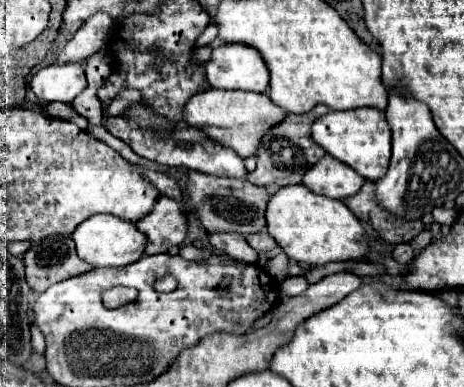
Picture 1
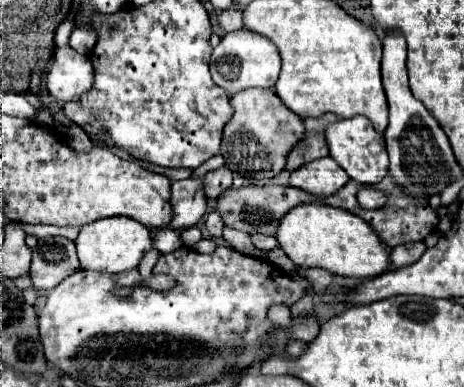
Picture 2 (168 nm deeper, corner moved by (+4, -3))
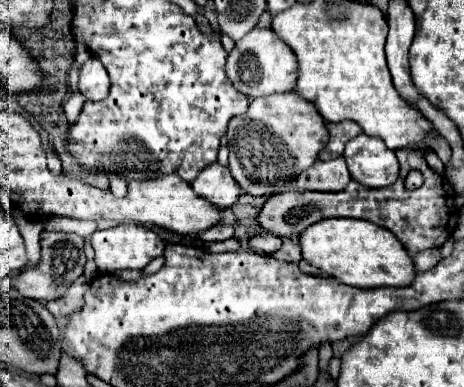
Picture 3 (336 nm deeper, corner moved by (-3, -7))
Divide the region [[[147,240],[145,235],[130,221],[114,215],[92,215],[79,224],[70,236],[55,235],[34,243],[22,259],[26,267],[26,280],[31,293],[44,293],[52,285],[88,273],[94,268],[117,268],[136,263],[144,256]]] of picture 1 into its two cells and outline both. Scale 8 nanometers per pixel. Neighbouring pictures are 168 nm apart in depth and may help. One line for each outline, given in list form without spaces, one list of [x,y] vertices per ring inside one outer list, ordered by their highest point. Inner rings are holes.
[[[108,214],[92,215],[79,224],[70,236],[73,238],[77,256],[94,268],[117,268],[136,263],[144,256],[147,244],[145,235],[137,229],[137,226]]]
[[[55,235],[34,243],[24,253],[26,280],[31,293],[44,293],[52,285],[88,273],[93,265],[82,261],[71,236]]]

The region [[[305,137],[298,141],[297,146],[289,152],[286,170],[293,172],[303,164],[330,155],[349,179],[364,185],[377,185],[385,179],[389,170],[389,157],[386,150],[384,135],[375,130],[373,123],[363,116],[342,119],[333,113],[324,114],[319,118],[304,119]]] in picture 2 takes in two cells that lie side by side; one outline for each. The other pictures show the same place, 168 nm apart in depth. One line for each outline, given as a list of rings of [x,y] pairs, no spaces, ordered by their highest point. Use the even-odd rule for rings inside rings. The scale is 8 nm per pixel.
[[[333,113],[324,114],[319,118],[304,119],[305,137],[298,141],[297,146],[294,146],[293,150],[289,152],[286,170],[293,172],[303,164],[329,155],[329,145],[325,138],[325,131],[330,124],[339,122],[341,119]]]
[[[363,116],[341,119],[330,124],[325,131],[329,145],[329,155],[345,172],[349,179],[364,185],[377,185],[385,179],[389,170],[389,157],[386,150],[384,135],[375,130],[373,123]]]

